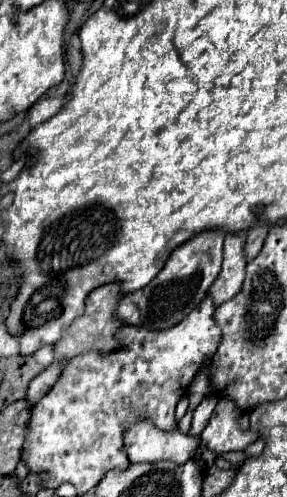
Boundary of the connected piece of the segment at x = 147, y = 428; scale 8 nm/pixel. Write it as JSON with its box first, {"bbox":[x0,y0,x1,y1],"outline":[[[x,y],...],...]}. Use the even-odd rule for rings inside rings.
{"bbox":[124,418,200,462],"outline":[[[142,418],[124,430],[124,448],[130,462],[186,462],[196,454],[198,446],[200,442],[196,436],[182,434],[178,428],[162,430],[148,418]]]}

